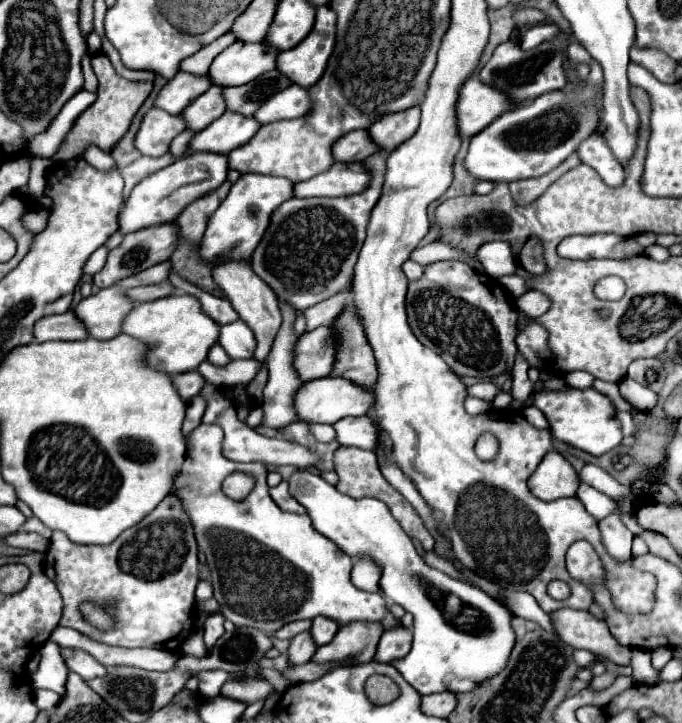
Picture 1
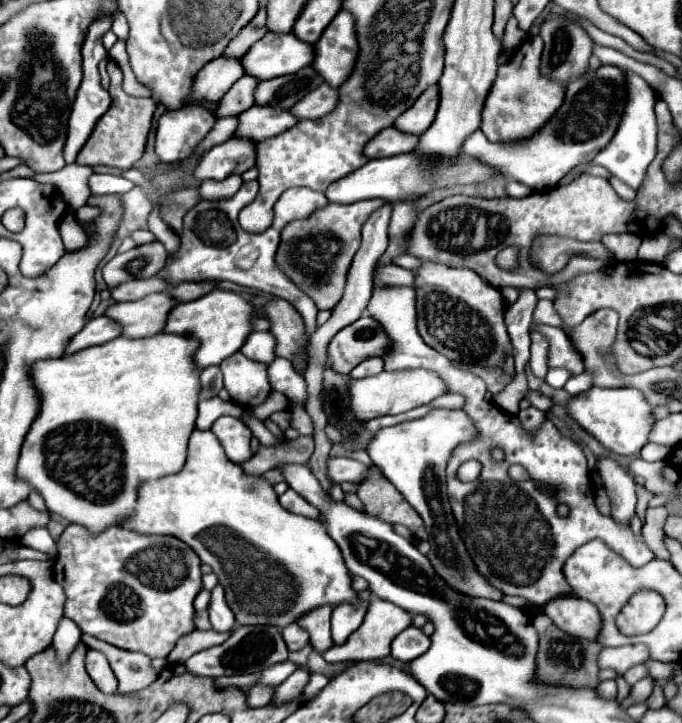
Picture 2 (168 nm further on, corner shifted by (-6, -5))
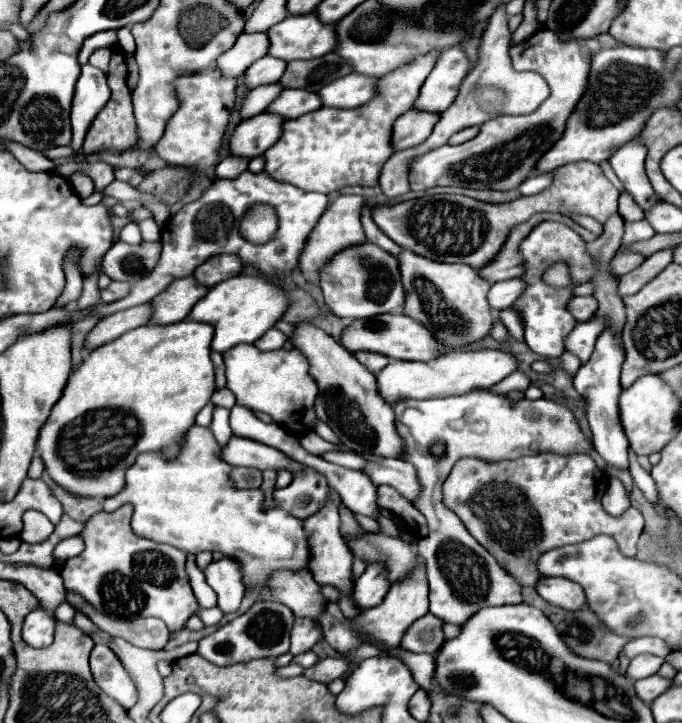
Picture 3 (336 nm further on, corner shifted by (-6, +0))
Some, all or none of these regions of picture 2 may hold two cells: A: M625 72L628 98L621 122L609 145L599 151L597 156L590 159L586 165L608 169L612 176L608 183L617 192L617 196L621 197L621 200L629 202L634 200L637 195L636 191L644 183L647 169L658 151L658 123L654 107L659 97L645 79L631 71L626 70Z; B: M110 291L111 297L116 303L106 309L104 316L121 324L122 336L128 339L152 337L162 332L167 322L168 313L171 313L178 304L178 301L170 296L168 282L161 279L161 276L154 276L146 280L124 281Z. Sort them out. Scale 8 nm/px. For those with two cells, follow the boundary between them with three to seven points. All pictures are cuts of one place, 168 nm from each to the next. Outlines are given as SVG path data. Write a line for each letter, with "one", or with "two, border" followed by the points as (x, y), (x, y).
A: two, border (612, 176), (627, 184), (635, 192)
B: two, border (168, 290), (152, 292), (136, 300), (116, 302)

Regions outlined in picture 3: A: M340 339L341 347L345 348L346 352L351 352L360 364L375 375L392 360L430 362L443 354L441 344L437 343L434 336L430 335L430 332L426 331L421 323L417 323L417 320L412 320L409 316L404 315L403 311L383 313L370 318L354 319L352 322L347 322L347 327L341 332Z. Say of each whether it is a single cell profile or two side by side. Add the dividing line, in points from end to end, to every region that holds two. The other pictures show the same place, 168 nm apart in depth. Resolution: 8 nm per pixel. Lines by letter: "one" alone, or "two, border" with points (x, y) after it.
A: two, border (353, 354), (359, 350), (375, 351), (393, 359)

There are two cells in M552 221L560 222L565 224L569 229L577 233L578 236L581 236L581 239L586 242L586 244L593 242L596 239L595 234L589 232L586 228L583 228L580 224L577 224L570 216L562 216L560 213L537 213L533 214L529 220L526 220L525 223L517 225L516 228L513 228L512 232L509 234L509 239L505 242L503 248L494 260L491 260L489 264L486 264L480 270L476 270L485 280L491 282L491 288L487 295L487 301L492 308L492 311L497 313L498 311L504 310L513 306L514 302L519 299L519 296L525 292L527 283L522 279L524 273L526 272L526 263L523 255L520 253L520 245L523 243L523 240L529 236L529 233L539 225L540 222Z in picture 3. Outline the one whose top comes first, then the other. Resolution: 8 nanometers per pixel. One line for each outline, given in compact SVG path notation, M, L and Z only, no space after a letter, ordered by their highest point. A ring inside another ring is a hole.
M537 213L533 214L525 223L517 225L509 234L509 239L505 242L503 248L494 260L486 264L480 270L476 270L485 280L496 284L503 280L523 277L526 272L526 263L523 255L520 253L520 245L523 240L529 236L529 233L539 225L540 222L552 221L565 224L569 229L581 236L586 244L596 239L595 234L577 224L570 216L562 216L560 213Z
M522 277L503 280L491 285L487 301L492 311L497 313L513 306L514 302L519 299L519 296L525 292L527 285Z

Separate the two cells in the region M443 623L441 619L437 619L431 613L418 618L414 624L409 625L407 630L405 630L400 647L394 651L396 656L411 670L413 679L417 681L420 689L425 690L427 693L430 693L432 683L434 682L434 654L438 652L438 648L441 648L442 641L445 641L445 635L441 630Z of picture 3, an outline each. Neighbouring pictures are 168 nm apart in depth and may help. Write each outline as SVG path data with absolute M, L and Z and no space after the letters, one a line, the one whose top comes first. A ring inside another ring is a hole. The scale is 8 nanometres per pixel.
M431 613L418 618L403 633L400 647L406 652L415 654L436 654L438 648L441 648L442 641L445 641L445 635L441 630L443 623Z
M398 647L394 652L396 656L406 664L406 667L411 670L413 673L413 679L417 681L420 689L430 693L432 683L434 682L434 655L406 652L405 650L402 650L401 647Z

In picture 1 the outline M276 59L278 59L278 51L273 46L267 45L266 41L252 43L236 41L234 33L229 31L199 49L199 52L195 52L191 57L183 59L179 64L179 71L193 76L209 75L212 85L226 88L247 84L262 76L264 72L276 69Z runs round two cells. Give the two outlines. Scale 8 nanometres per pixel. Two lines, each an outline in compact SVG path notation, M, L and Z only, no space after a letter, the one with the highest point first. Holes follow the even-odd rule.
M229 31L223 34L223 36L211 42L211 44L199 49L199 52L195 52L191 57L183 59L179 64L179 71L193 74L193 76L208 75L208 68L210 68L210 64L213 62L215 56L221 54L223 50L234 42L236 42L234 33Z
M236 41L215 56L208 68L212 85L222 88L241 86L276 69L278 51L266 41Z

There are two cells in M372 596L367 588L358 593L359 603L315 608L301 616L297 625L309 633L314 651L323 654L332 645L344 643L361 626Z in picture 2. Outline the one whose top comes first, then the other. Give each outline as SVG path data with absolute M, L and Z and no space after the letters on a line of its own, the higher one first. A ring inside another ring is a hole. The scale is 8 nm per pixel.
M367 588L358 593L359 603L342 604L335 606L332 612L331 634L334 644L342 644L349 638L353 631L357 630L367 614L372 599L372 594Z
M329 604L322 608L315 608L312 612L301 616L297 622L297 625L304 628L306 633L309 633L310 644L314 651L321 654L334 645L330 620L334 609L335 606Z

